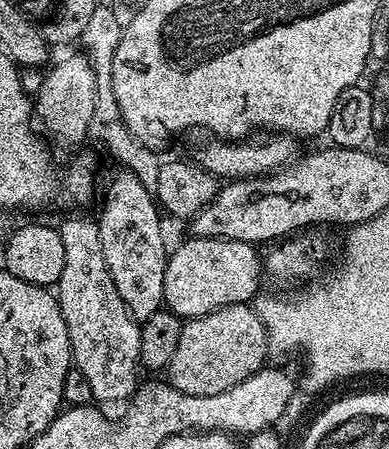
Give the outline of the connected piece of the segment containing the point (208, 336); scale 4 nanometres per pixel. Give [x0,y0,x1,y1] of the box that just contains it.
[168,304,267,394]

